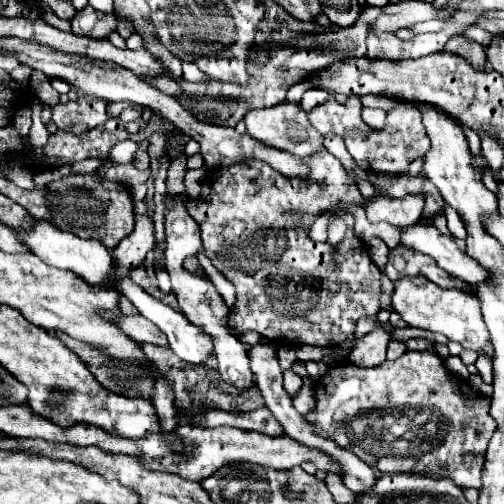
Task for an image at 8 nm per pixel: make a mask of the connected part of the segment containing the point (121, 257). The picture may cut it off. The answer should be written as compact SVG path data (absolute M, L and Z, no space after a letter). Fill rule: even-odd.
M144 215L136 219L134 231L128 237L124 237L112 251L112 257L118 263L118 279L126 277L132 267L142 265L152 247L154 247L154 229L152 221Z

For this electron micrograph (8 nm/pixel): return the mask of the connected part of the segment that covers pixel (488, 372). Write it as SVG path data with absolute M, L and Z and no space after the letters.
M482 351L480 353L480 357L478 357L478 361L476 361L476 369L478 369L478 373L482 375L482 379L486 381L486 383L492 383L492 359L486 355L486 351Z

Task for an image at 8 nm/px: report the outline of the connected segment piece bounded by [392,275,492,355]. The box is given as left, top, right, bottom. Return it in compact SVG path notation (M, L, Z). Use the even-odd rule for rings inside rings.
M404 275L402 279L394 281L392 309L412 327L442 333L450 341L462 343L464 349L476 349L476 351L486 349L488 355L492 355L490 335L482 321L480 301L476 295L464 293L460 289L440 289L432 281L428 281L424 275L414 275L414 277Z

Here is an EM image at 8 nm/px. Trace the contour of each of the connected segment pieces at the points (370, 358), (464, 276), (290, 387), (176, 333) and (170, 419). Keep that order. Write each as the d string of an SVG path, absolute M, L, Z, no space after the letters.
M387 322L386 328L374 329L357 340L350 352L349 361L362 367L372 367L386 359L386 347L390 341L392 326Z
M418 219L416 223L398 229L400 229L400 245L430 255L442 269L446 269L460 281L476 287L478 283L488 279L488 273L466 253L462 253L452 237L440 233L434 227L432 219Z
M284 371L284 387L288 395L294 397L300 391L300 375L296 375L294 371Z
M122 279L122 283L118 283L118 291L122 291L124 297L128 297L132 301L132 305L138 309L140 315L144 315L146 319L150 319L168 339L168 347L182 359L188 361L192 365L202 365L206 361L206 355L212 351L212 339L210 335L206 335L202 329L198 329L196 325L192 325L182 313L174 311L172 307L164 305L162 301L154 299L150 293L146 293L140 285L136 285L132 279Z
M158 377L156 389L154 389L154 395L152 395L152 401L154 401L156 409L158 409L162 431L164 433L174 431L174 427L178 425L176 423L176 417L174 417L174 411L176 411L176 407L174 407L174 395L172 395L170 383L164 377Z

